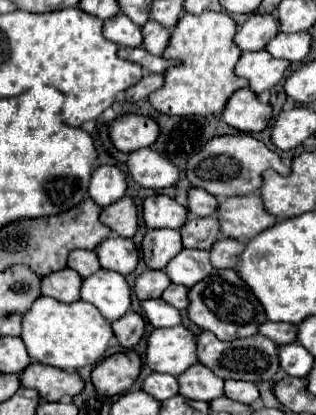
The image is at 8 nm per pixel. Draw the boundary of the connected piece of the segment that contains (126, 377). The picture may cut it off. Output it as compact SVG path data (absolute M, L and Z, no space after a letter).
M122 350L96 364L92 370L92 384L102 396L116 396L126 392L140 374L140 358L132 350Z

